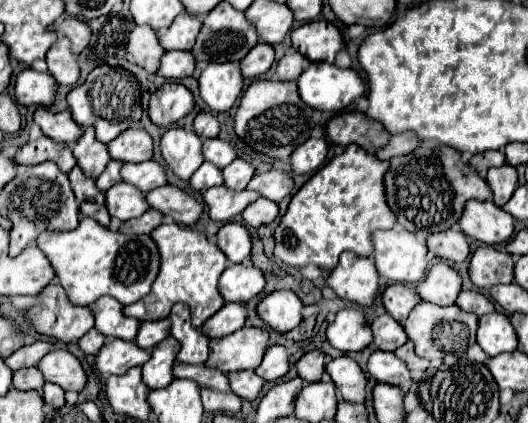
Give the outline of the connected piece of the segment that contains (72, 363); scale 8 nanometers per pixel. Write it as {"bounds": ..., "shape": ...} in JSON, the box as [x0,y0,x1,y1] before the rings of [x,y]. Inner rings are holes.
{"bounds":[38,350,86,392],"shape":[[[68,350],[48,352],[40,360],[38,370],[42,372],[46,382],[58,384],[64,390],[80,392],[84,388],[84,384],[86,384],[86,372],[82,370],[82,364]]]}

